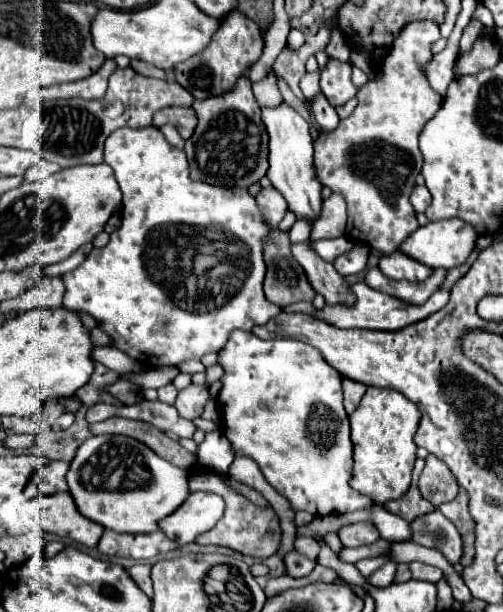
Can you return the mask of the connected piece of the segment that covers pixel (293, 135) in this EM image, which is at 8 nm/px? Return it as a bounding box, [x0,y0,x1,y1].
[262,101,322,221]

